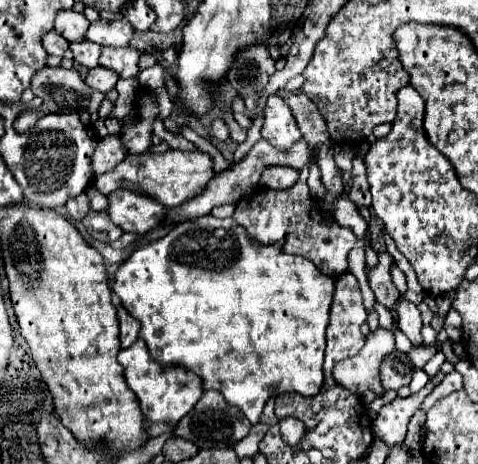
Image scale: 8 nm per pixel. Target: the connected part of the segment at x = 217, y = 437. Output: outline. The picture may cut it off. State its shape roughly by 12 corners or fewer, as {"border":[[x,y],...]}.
{"border":[[208,390],[172,432],[198,448],[228,448],[252,424]]}

